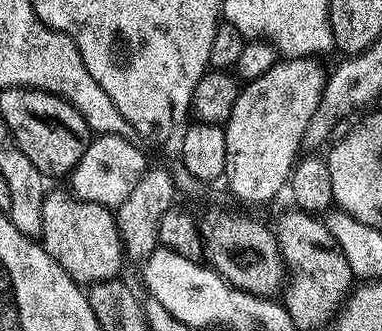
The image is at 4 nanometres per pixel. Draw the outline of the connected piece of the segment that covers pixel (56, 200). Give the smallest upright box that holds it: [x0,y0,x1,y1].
[42,190,126,285]

